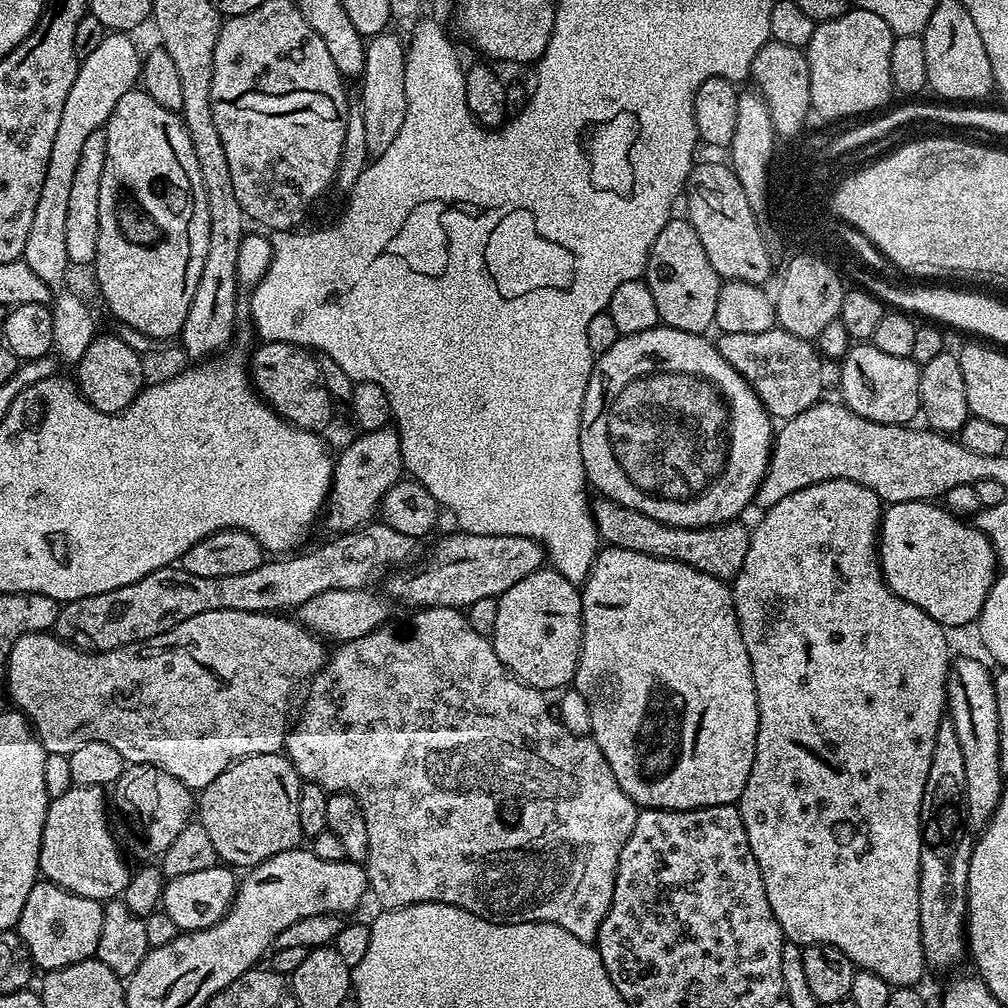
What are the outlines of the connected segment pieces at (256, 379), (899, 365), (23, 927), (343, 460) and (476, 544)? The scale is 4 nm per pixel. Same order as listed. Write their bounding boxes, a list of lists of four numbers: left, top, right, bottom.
[[250,340,334,433],[839,342,921,425],[15,878,104,972],[328,426,406,533],[383,530,546,610]]

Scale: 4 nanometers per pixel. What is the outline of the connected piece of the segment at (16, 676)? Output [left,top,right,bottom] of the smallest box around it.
[6,610,326,790]

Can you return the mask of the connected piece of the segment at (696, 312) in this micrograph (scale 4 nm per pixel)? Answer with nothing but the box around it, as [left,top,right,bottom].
[643,218,722,334]

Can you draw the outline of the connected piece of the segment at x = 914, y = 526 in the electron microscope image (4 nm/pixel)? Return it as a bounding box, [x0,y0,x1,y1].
[878,500,998,630]

